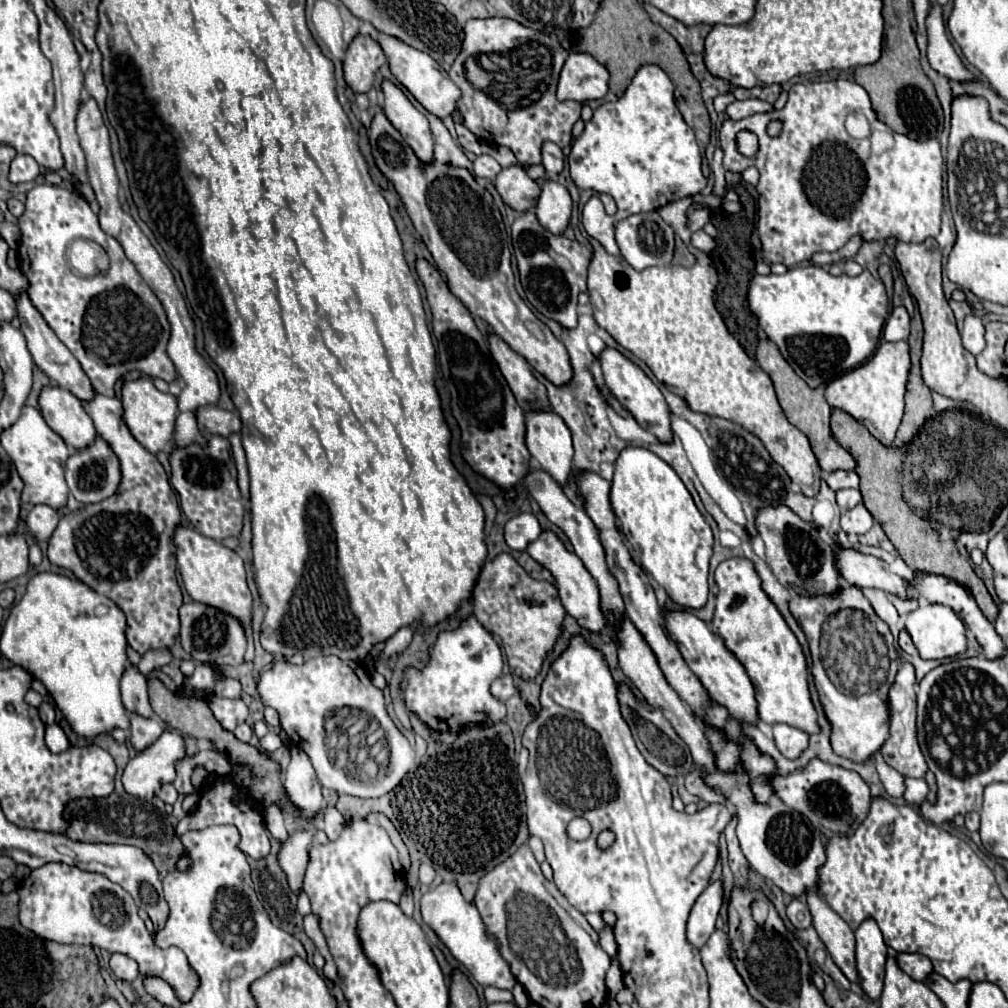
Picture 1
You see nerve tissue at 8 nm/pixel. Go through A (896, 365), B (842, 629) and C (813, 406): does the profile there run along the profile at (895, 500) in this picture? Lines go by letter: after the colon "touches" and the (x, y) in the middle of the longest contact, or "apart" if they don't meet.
A: touches (863, 425)
B: apart
C: touches (838, 441)

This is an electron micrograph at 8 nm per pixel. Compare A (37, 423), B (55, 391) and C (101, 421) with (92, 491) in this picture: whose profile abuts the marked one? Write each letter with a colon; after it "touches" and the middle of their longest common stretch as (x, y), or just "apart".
A: touches (64, 475)
B: touches (87, 444)
C: touches (119, 469)

